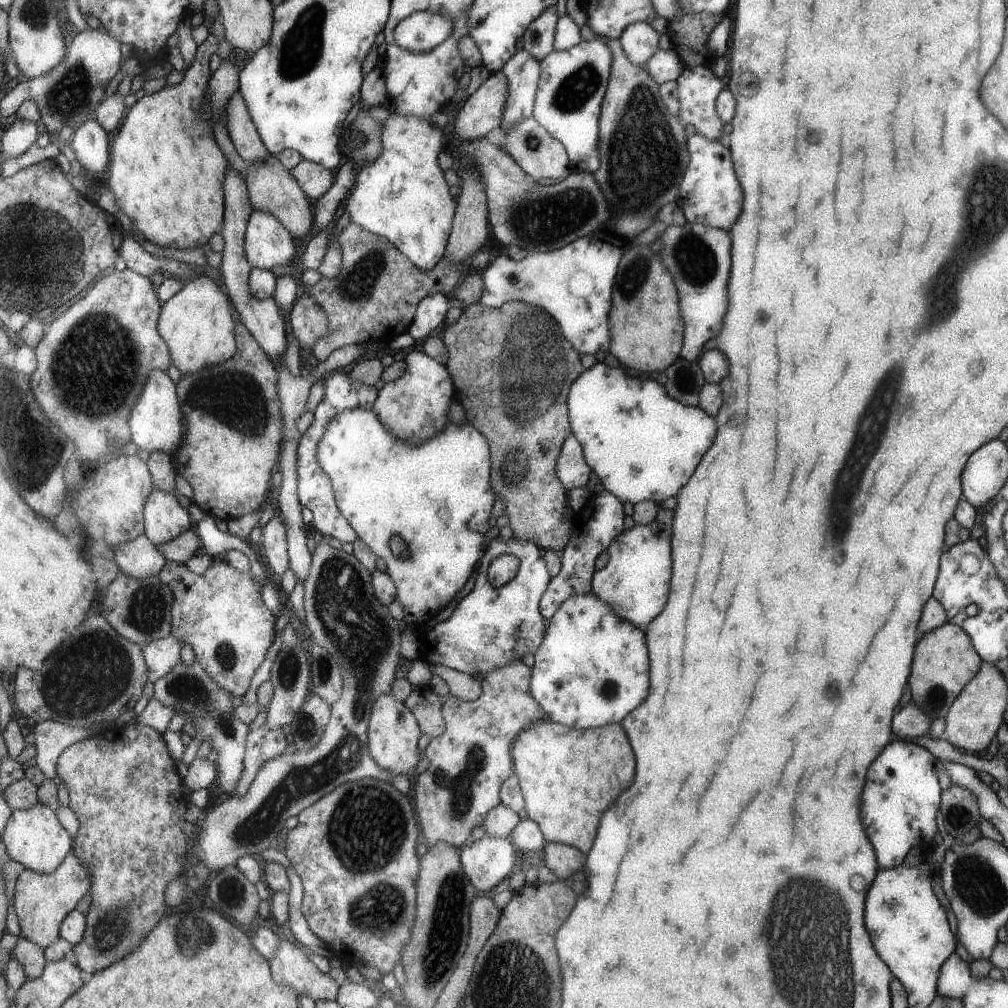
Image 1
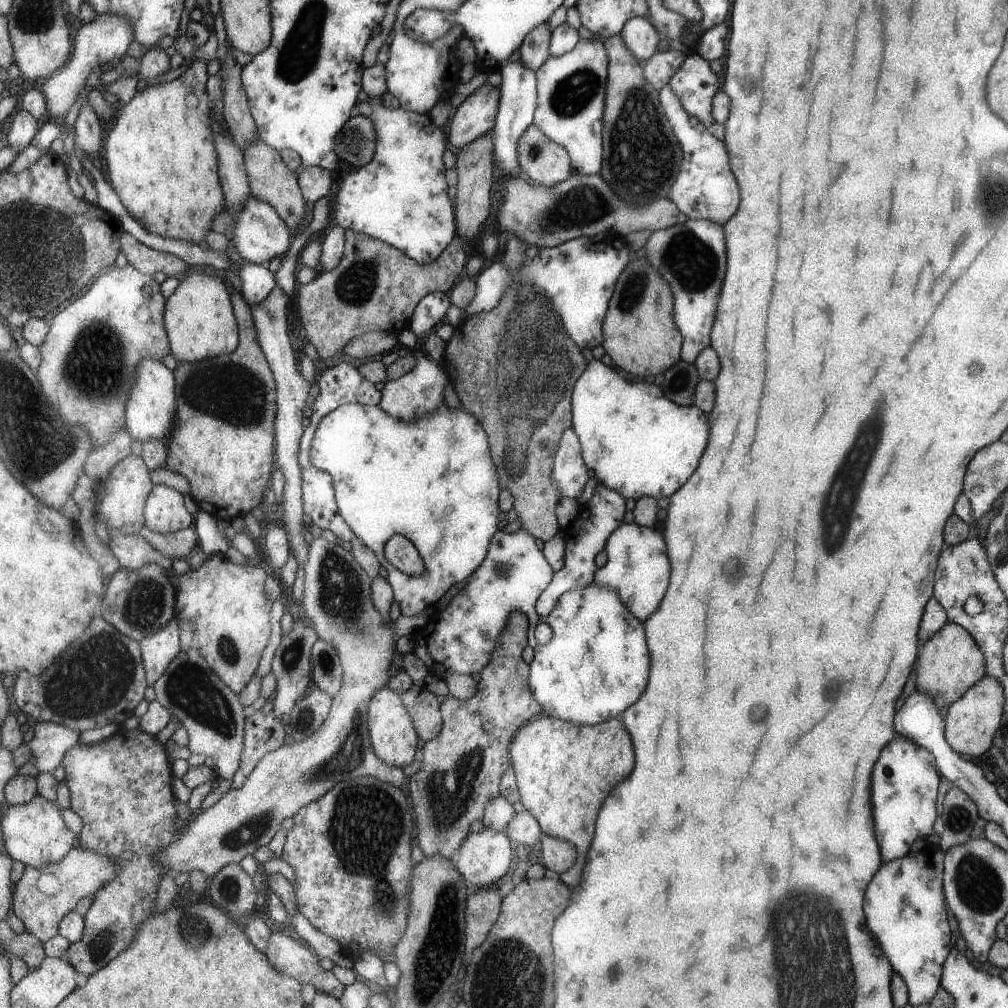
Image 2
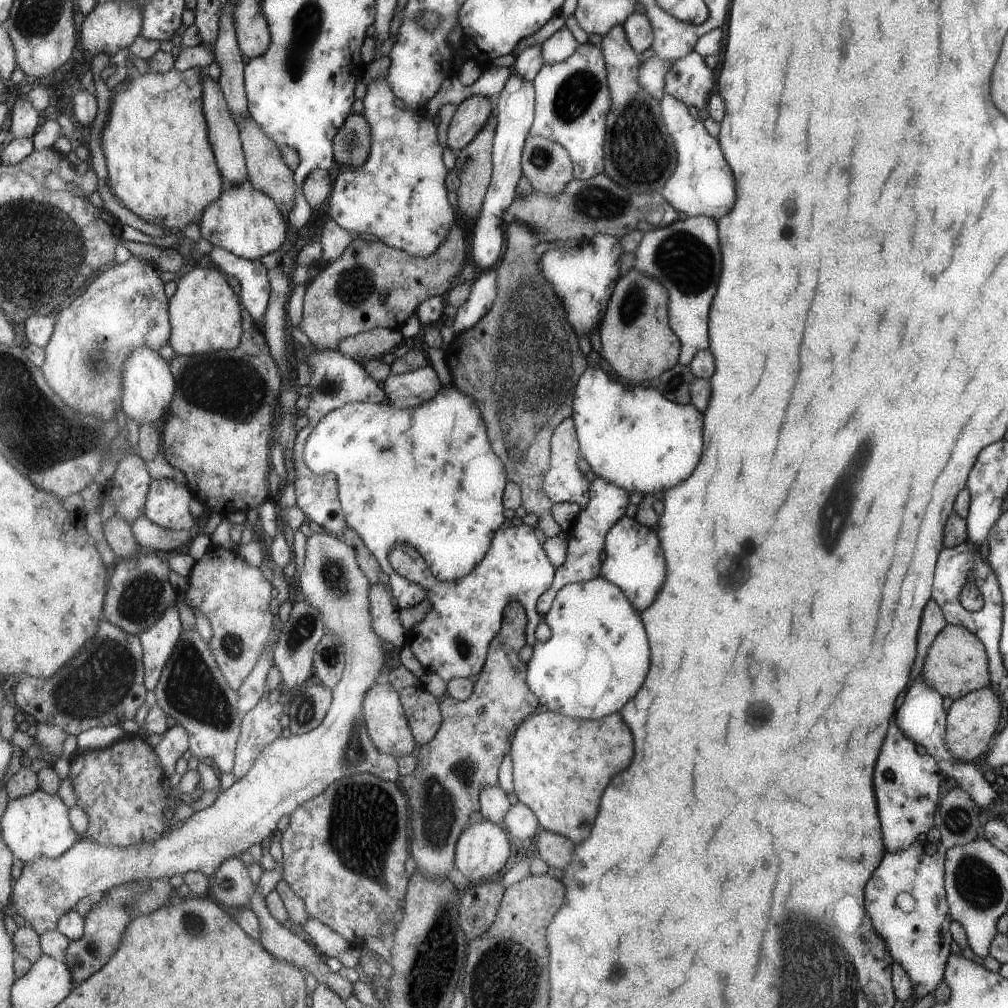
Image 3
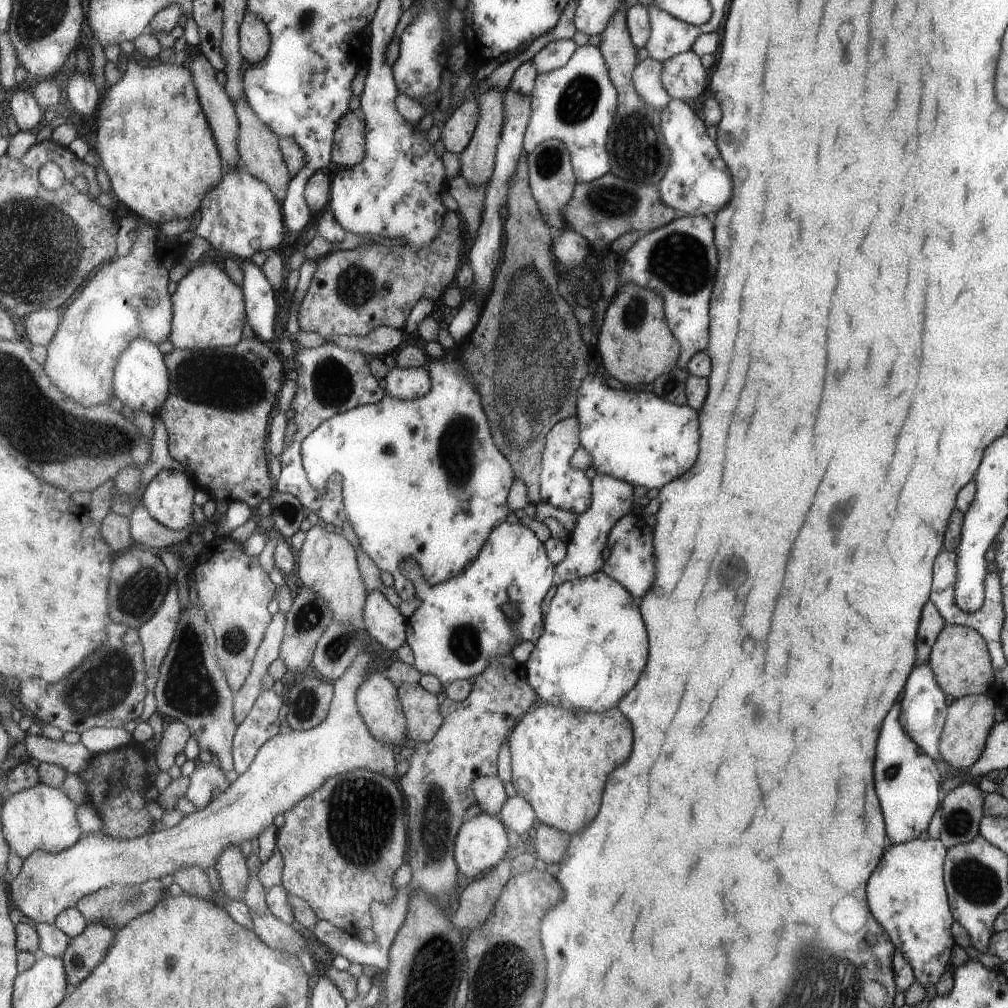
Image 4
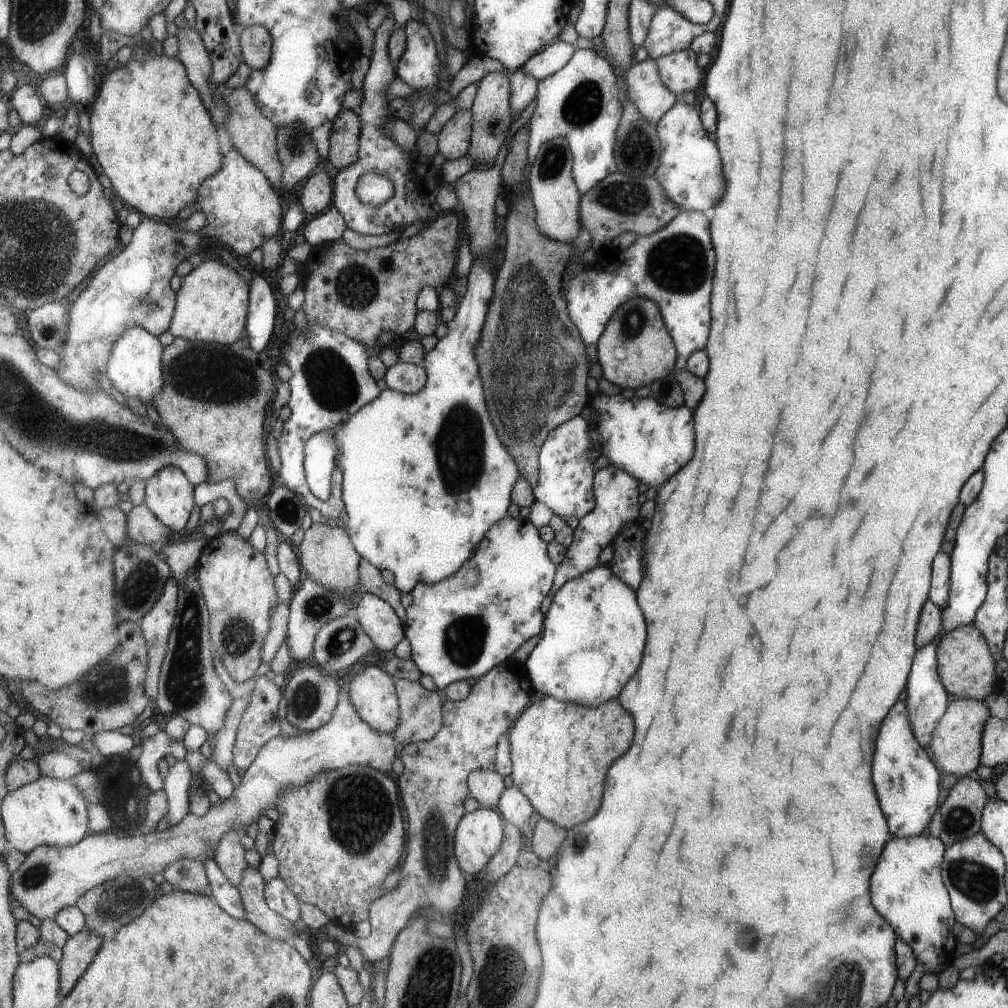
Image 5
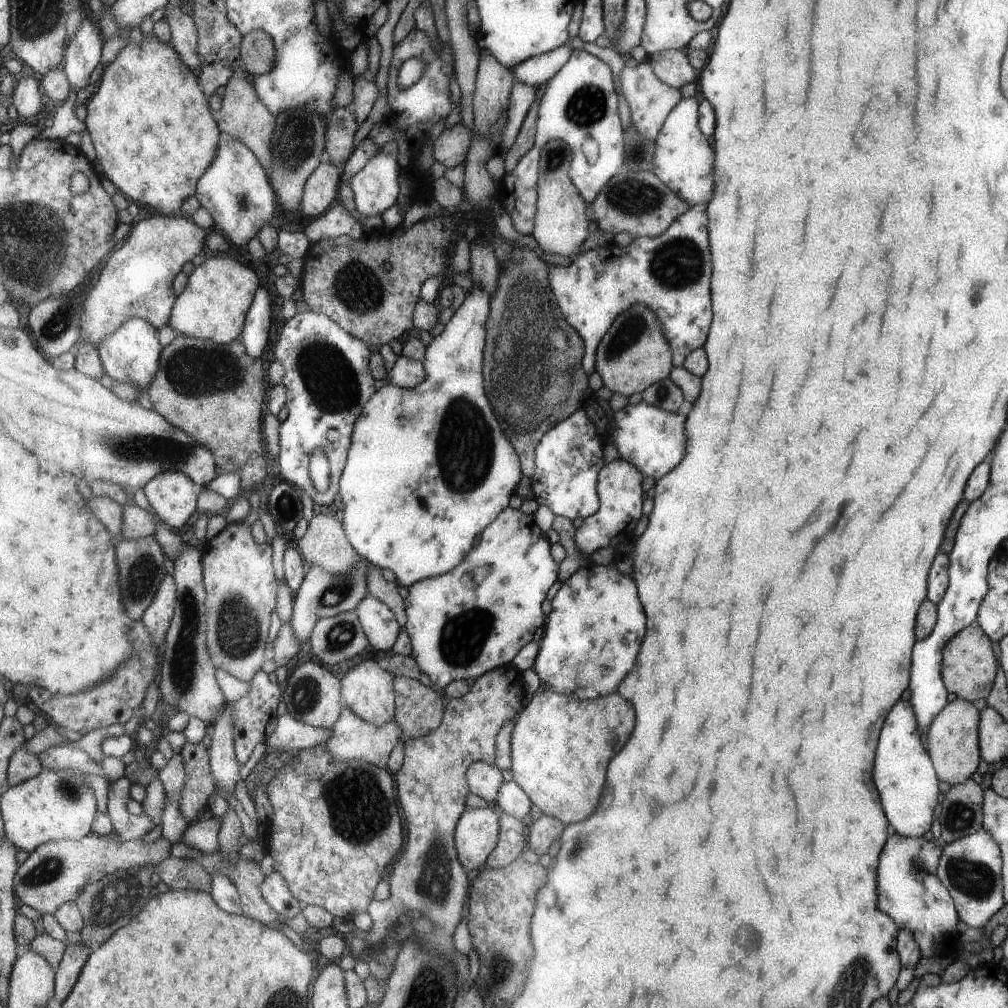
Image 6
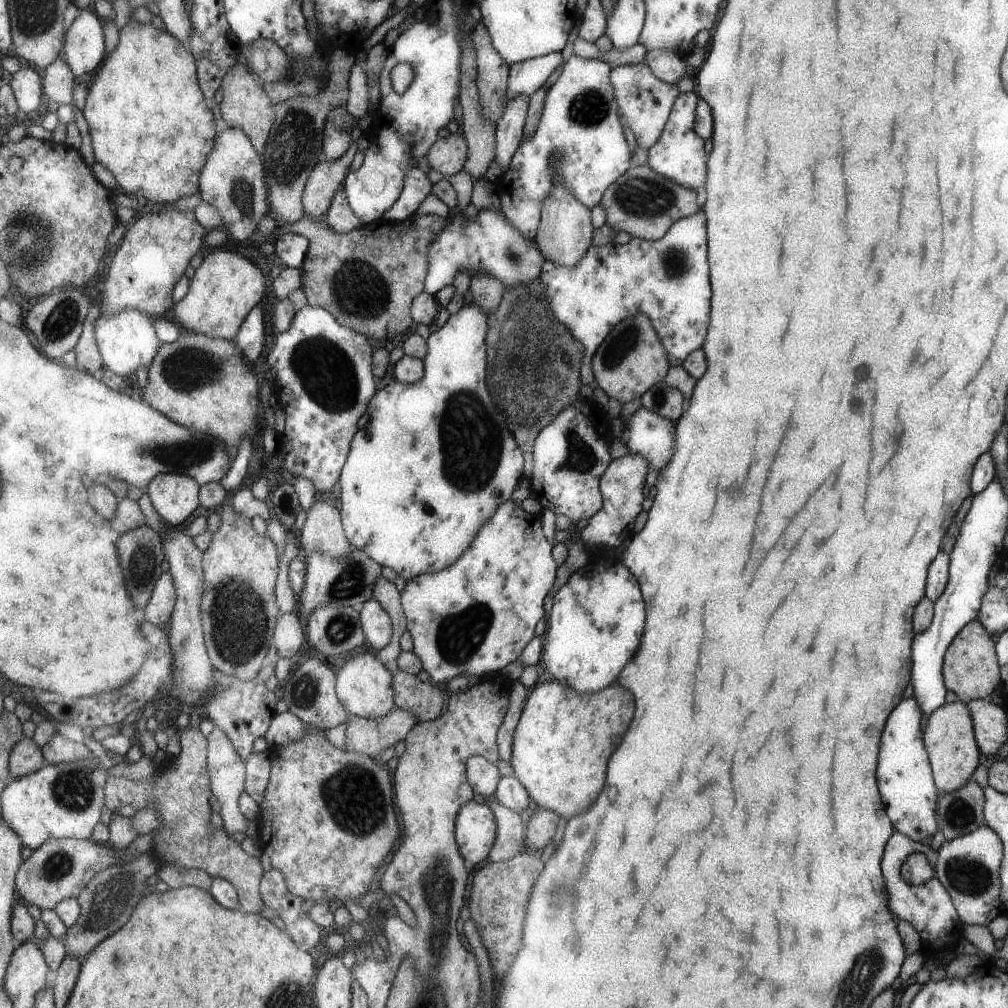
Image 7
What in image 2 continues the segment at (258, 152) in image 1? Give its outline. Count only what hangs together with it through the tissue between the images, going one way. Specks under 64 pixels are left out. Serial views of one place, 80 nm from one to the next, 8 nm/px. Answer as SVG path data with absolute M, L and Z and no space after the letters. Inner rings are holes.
M229 53L227 58L221 62L223 64L221 71L224 74L224 120L230 128L230 133L234 136L237 146L243 150L246 143L258 138L258 134L240 79L241 67Z

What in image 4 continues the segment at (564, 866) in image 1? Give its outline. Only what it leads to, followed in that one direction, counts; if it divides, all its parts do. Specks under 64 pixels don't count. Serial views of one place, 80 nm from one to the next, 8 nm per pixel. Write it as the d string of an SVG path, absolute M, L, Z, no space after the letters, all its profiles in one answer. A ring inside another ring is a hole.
M540 824L533 839L535 848L533 855L543 860L545 864L558 864L567 848L569 837L566 832Z

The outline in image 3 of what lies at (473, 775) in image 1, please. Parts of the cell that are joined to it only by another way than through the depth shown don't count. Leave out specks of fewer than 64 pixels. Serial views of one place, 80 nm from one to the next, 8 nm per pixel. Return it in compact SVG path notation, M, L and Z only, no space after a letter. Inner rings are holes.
M519 603L507 604L503 626L491 640L483 668L473 678L472 693L464 701L446 695L438 704L442 721L435 736L419 747L415 769L399 778L412 810L412 857L416 869L430 879L447 879L454 866L455 842L469 826L469 814L480 810L481 790L499 783L500 764L515 726L539 706L525 684L525 663L517 657L526 644L525 629L524 608Z

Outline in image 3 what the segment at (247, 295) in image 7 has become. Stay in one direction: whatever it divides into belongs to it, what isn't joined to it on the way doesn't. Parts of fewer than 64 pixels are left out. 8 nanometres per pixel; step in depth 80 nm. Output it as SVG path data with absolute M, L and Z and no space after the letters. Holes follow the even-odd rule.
M198 264L189 266L180 274L177 279L178 289L173 298L170 298L172 324L170 346L176 355L237 348L243 330L241 309L228 277L219 267L201 268Z

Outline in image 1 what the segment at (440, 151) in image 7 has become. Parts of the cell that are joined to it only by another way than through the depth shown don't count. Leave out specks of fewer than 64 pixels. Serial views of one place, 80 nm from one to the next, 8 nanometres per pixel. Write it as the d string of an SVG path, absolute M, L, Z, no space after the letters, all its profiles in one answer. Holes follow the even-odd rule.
M499 70L490 73L488 78L459 104L460 109L456 112L453 124L454 132L459 142L484 137L489 130L499 126L507 91L508 82L506 81L506 76Z

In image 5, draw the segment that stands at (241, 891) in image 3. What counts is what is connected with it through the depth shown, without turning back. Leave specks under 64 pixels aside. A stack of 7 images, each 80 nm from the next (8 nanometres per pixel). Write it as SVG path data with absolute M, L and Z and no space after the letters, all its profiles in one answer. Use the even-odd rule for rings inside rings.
M231 831L224 836L220 846L216 848L215 859L233 886L238 886L245 872L243 848L239 844L239 832Z

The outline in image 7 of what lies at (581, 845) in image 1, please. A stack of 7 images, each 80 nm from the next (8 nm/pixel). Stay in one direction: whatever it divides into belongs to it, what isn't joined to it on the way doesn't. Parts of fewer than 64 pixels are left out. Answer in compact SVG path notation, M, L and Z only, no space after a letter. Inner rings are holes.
M553 678L550 682L536 684L528 691L520 719L514 728L509 761L513 776L523 785L539 809L553 811L566 820L585 812L603 788L607 758L621 742L631 716L633 696L619 686L605 688L605 692L578 693L563 686L561 682L555 682Z

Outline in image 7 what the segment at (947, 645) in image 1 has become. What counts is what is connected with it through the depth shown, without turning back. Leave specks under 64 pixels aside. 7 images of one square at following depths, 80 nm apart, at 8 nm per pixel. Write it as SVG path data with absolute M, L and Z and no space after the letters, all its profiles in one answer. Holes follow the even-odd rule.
M979 619L965 624L944 652L942 675L945 688L955 694L957 700L966 704L973 699L989 698L991 690L999 682L996 652L993 652L993 640Z

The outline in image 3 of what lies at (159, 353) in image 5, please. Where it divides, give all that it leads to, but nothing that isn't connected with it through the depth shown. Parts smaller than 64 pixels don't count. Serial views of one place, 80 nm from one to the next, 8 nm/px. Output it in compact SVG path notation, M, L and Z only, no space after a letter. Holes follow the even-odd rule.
M139 347L126 360L121 380L124 388L122 409L125 415L138 426L151 425L157 427L157 430L162 430L177 388L170 362L163 361L161 354L156 350Z

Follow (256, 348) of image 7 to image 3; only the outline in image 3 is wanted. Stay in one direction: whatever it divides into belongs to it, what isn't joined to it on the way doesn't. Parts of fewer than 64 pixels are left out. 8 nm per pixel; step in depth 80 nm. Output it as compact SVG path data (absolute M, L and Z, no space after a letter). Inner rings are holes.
M214 247L207 255L229 277L238 278L241 306L248 310L248 313L255 321L254 323L262 332L262 316L270 293L268 271L265 266L258 260L242 259L230 250L219 247Z

